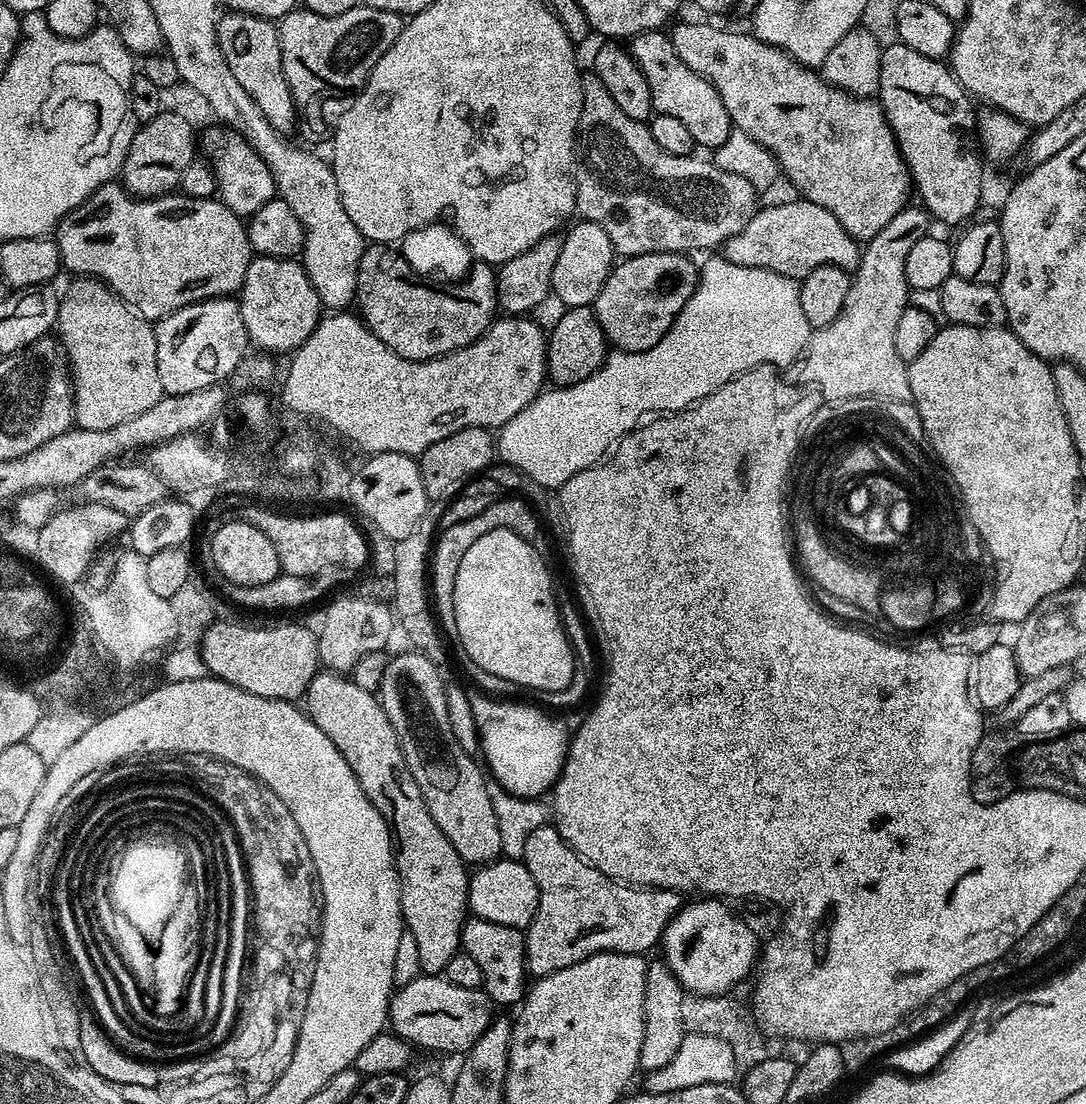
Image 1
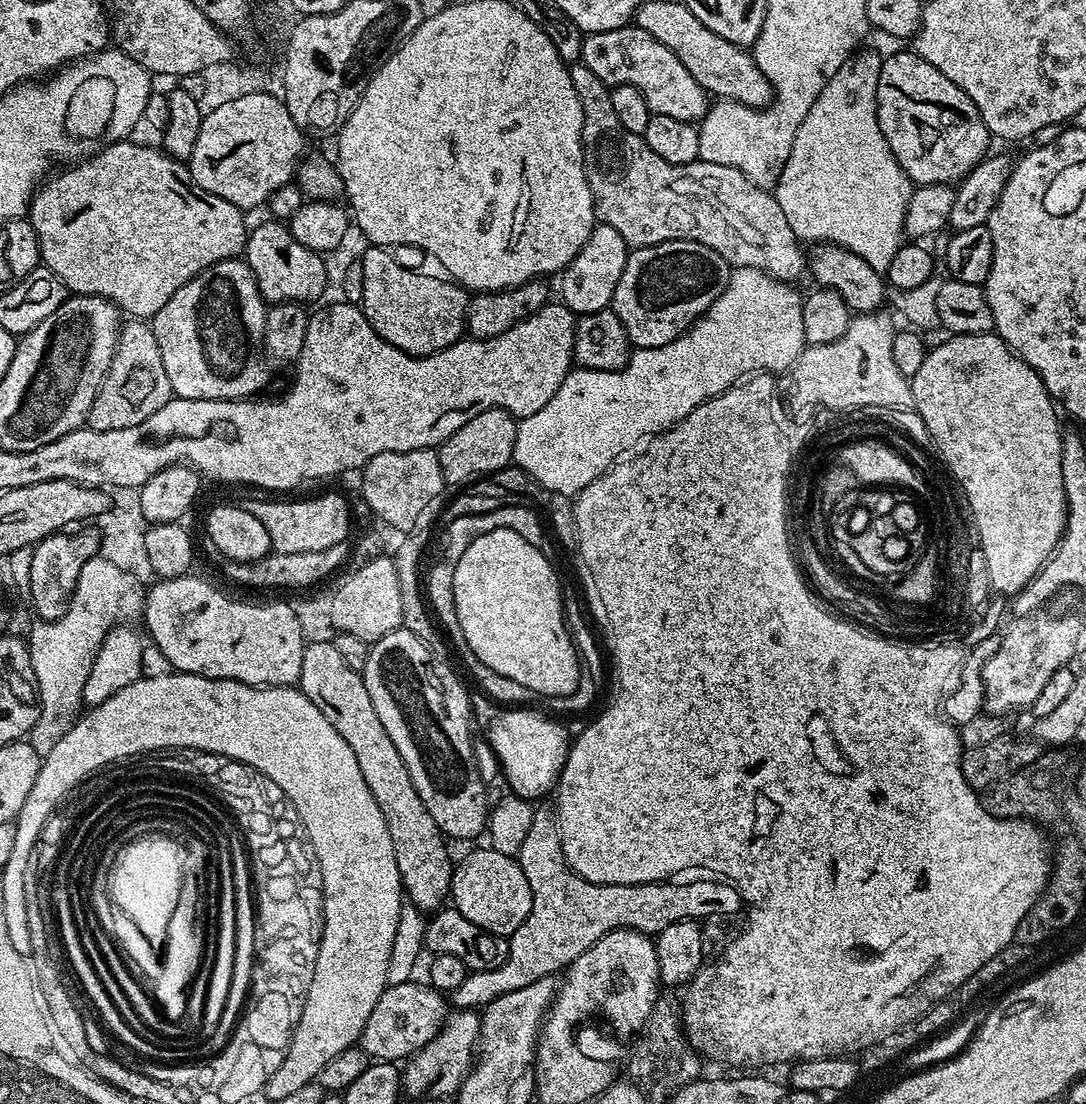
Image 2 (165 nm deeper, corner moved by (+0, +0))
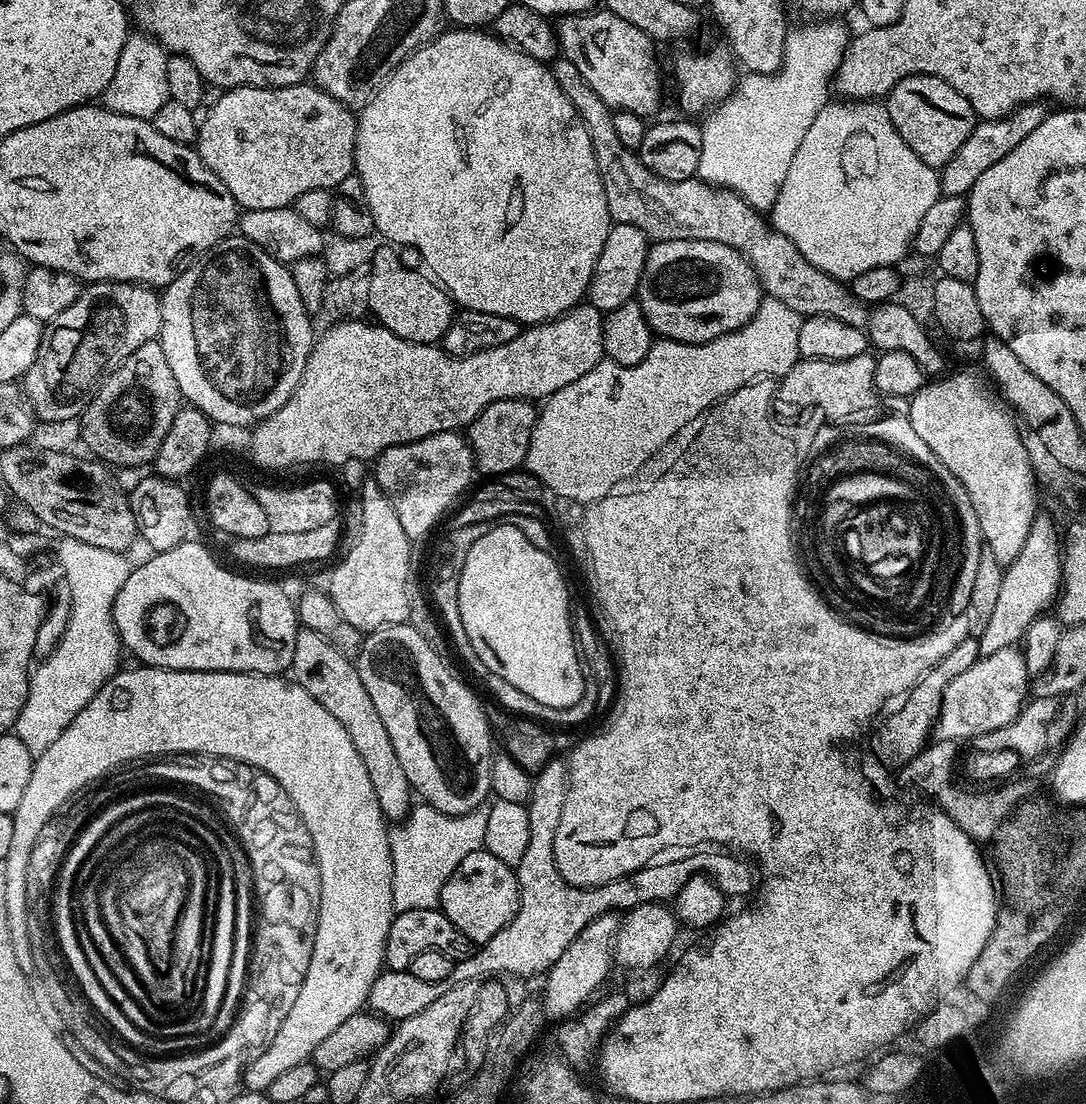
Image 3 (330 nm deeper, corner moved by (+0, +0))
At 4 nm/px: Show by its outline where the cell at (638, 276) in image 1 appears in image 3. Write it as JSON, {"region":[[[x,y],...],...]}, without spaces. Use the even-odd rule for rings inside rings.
{"region":[[[662,240],[649,247],[634,299],[657,337],[678,344],[705,344],[749,324],[760,305],[762,289],[751,262],[730,246],[713,240]]]}

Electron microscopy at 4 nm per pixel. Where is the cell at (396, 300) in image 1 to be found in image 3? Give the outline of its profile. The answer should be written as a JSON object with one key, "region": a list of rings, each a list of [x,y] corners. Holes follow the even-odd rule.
{"region":[[[388,246],[377,247],[370,261],[369,306],[375,323],[379,324],[381,328],[390,330],[398,338],[406,338],[410,342],[436,344],[443,341],[446,330],[452,324],[454,315],[452,297],[447,292],[438,294],[438,290],[434,290],[434,285],[437,281],[430,278],[430,286],[422,288],[422,294],[428,294],[428,296],[434,294],[436,298],[430,298],[430,300],[406,300],[406,298],[410,298],[408,288],[414,286],[414,282],[418,282],[418,280],[406,280],[408,276],[404,276],[404,271],[408,267],[401,262],[399,251],[393,250],[391,247],[388,247],[389,249],[384,247]]]}

